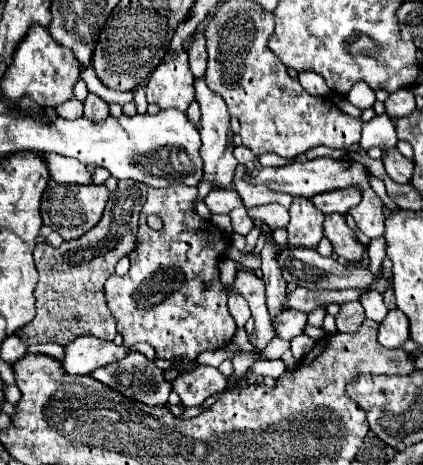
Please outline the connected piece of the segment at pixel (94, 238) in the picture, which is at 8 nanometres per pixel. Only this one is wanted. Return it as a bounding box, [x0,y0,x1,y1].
[17,180,147,346]

